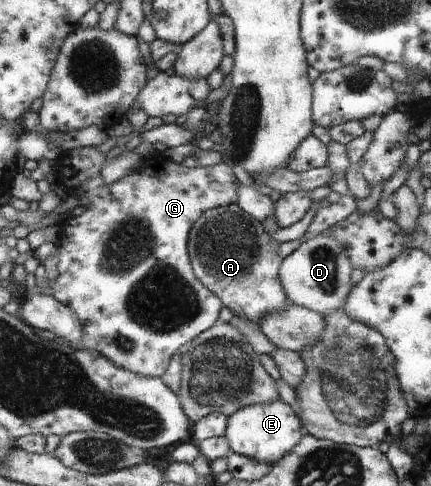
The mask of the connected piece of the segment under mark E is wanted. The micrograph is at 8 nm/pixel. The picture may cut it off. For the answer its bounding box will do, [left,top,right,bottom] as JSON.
[223,398,303,465]

